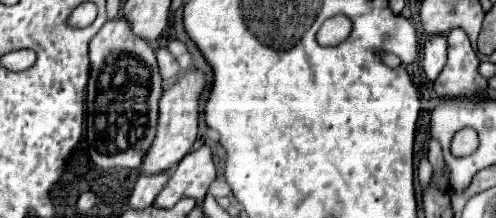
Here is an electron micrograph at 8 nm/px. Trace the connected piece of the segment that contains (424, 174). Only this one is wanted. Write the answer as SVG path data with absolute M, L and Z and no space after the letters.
M424 156L418 166L418 180L422 190L424 190L430 183L433 168L426 156Z

